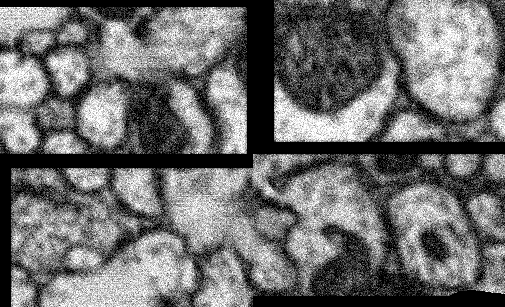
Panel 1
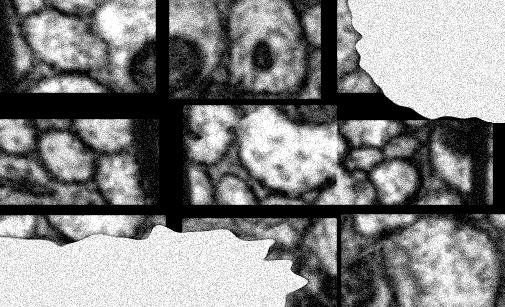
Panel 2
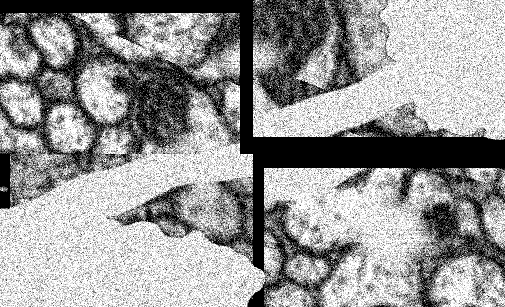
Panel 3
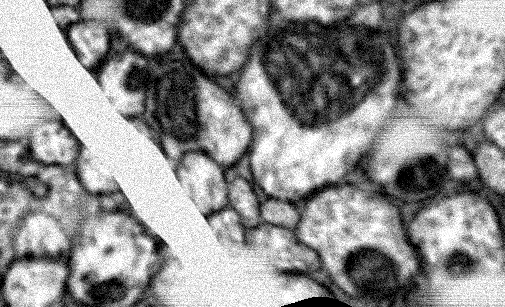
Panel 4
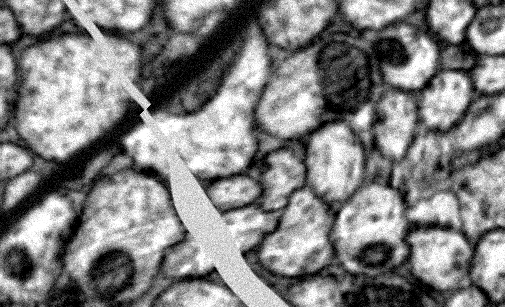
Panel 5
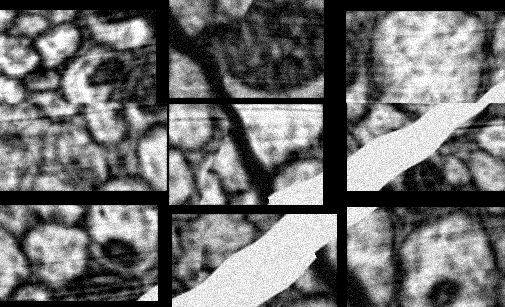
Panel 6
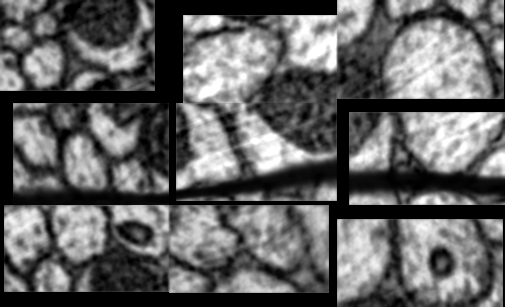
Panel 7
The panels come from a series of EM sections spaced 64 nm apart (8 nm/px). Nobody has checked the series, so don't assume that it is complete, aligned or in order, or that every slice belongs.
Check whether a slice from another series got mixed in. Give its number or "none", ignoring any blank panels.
none

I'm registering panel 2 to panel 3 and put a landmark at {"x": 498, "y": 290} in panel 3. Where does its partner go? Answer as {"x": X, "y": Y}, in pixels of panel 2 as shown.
{"x": 289, "y": 25}

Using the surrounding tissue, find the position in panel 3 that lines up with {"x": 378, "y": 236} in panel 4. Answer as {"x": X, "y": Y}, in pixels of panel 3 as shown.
{"x": 396, "y": 295}

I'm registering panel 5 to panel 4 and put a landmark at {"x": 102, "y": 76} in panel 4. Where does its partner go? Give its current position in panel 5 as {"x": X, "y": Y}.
{"x": 435, "y": 50}

